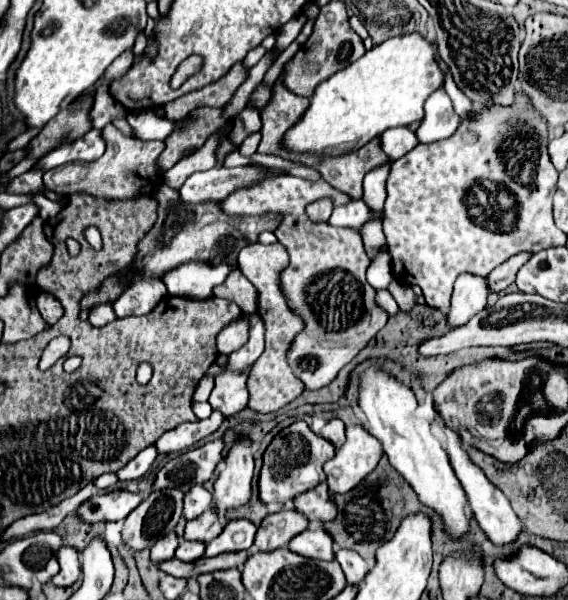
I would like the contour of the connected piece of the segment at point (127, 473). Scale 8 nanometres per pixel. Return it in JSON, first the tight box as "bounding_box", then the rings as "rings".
{"bounding_box":[116,444,158,480],"rings":[[[154,444],[148,446],[148,448],[144,448],[144,450],[142,450],[136,458],[132,458],[120,472],[116,472],[116,474],[118,474],[118,480],[138,480],[138,478],[146,476],[146,472],[150,470],[152,462],[156,460],[156,456],[158,456],[158,450],[156,450]]]}

